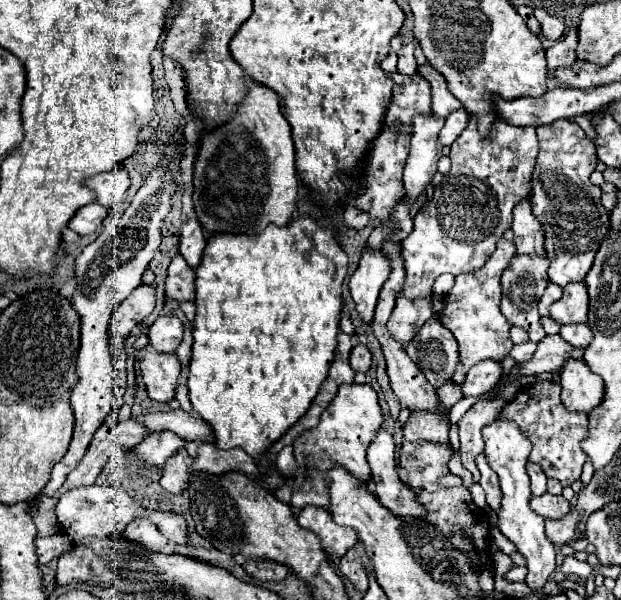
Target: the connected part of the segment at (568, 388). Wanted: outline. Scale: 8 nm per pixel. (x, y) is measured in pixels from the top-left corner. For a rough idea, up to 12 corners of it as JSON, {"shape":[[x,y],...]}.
{"shape":[[582,360],[560,368],[562,404],[586,412],[604,382]]}

